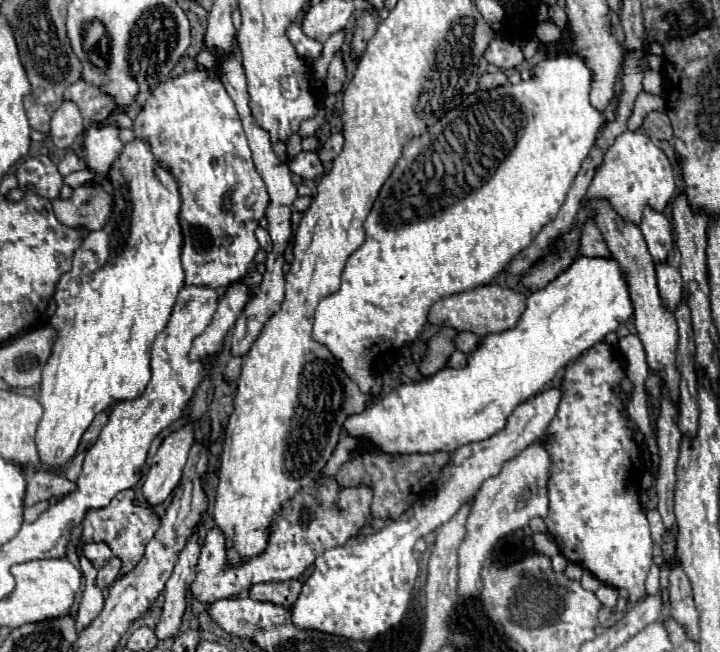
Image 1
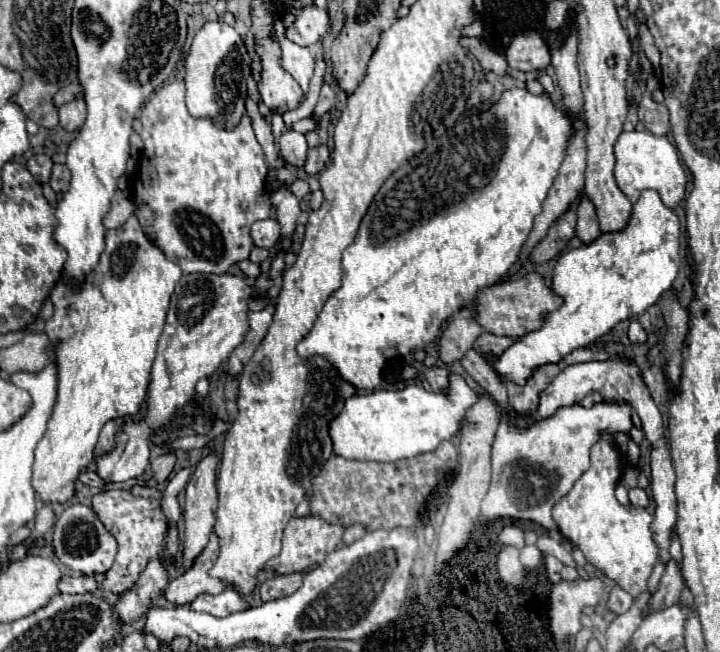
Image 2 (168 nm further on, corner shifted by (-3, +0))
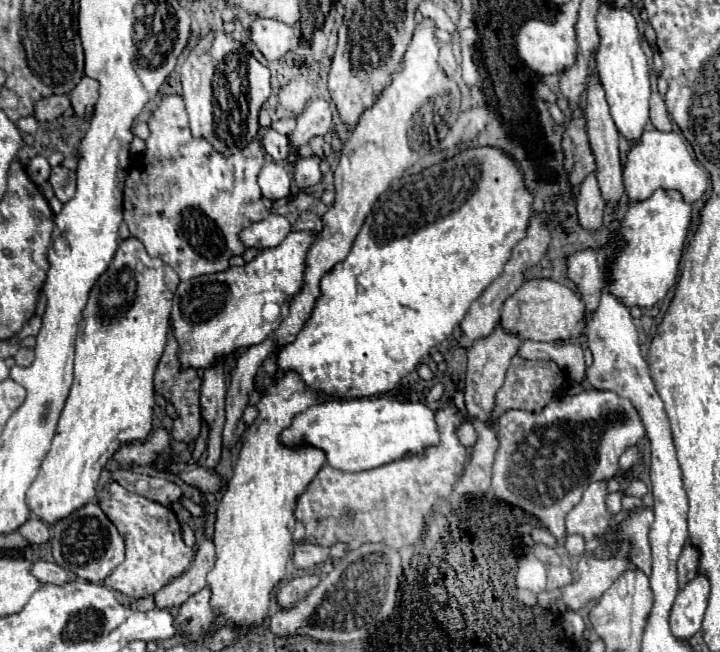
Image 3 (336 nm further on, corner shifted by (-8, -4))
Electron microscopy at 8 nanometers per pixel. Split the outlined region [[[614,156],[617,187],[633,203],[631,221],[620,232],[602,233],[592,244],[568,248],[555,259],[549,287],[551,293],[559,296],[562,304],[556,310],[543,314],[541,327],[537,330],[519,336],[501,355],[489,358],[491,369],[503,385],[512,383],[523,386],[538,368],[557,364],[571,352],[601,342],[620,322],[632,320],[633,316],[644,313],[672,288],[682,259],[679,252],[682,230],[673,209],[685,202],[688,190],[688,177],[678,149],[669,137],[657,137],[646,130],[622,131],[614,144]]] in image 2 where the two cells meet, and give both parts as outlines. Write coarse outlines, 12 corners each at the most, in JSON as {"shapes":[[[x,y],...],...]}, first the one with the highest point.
{"shapes":[[[622,131],[614,177],[631,203],[648,189],[667,208],[688,177],[671,138]],[[651,189],[568,248],[562,304],[489,358],[499,381],[601,342],[672,288],[679,218]]]}

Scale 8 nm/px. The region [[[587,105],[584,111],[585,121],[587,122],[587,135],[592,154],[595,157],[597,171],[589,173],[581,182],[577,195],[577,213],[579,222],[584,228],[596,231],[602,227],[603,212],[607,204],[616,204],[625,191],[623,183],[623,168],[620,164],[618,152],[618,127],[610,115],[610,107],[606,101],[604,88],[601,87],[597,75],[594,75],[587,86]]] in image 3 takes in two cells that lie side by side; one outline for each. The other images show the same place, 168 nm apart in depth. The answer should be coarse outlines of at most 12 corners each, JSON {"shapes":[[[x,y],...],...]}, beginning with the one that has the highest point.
{"shapes":[[[597,75],[587,86],[587,135],[602,197],[625,191],[618,127]],[[597,171],[581,182],[577,213],[584,228],[602,227],[604,208]]]}

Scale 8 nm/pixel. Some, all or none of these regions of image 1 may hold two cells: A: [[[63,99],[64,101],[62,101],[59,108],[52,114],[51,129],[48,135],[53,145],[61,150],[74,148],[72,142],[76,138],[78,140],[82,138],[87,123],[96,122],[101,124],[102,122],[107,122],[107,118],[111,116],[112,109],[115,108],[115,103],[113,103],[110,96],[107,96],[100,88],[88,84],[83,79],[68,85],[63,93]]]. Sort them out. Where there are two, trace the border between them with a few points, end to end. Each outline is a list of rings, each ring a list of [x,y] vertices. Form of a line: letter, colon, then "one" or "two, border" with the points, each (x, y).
A: two, border (64, 100), (68, 99), (76, 105), (82, 119), (86, 123)

